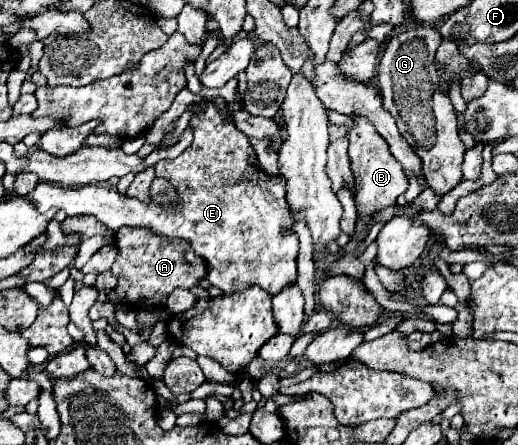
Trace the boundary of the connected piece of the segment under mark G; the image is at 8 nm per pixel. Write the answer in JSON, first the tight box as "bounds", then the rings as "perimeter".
{"bounds":[376,24,466,196],"perimeter":[[[428,24],[396,34],[394,38],[390,38],[390,42],[386,42],[376,76],[382,104],[394,116],[400,134],[422,158],[422,172],[426,184],[434,190],[436,196],[448,194],[464,180],[460,166],[466,150],[464,142],[458,138],[454,106],[450,98],[440,90],[438,74],[434,68],[434,54],[440,42],[442,36],[438,28]]]}

